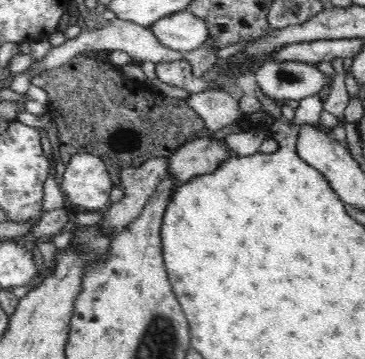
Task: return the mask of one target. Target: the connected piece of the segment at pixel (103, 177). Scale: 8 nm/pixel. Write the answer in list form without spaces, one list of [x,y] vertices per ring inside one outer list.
[[[73,153],[60,167],[58,181],[74,205],[88,211],[100,211],[109,207],[112,179],[106,165],[90,153]]]

